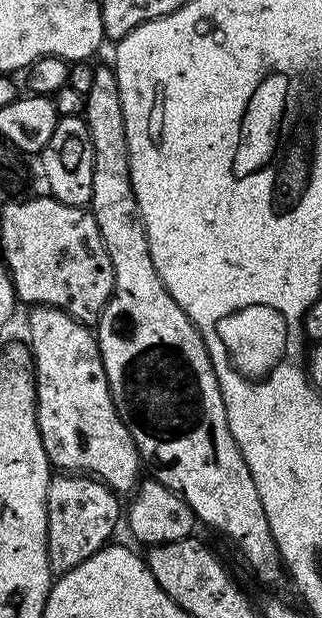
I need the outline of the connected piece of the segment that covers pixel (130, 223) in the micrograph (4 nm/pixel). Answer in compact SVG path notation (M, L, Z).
M96 66L92 70L82 116L89 125L89 137L93 137L93 197L89 210L97 221L97 229L101 229L101 241L105 241L109 261L113 261L115 288L99 318L97 338L117 413L137 445L140 460L155 470L152 471L155 480L176 491L191 506L202 526L204 523L231 539L240 557L247 562L248 569L265 586L279 587L288 582L289 576L279 558L277 541L269 529L265 505L261 505L261 493L257 493L257 485L253 485L253 473L249 473L249 465L245 465L245 457L241 457L241 449L237 441L233 441L233 433L229 433L225 401L221 397L221 385L217 381L209 349L193 321L189 321L185 309L181 309L181 305L173 301L169 289L165 289L165 281L157 277L153 257L149 257L149 241L137 197L133 193L121 93L110 66Z

